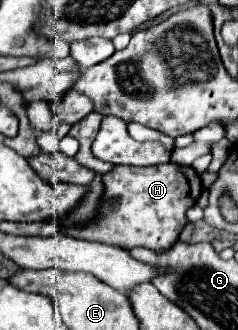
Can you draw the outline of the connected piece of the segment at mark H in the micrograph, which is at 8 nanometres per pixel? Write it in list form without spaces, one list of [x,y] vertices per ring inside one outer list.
[[[159,164],[159,166],[115,166],[103,176],[105,196],[99,208],[99,218],[85,228],[63,230],[77,238],[103,240],[121,248],[145,246],[155,252],[169,248],[187,224],[185,212],[201,194],[201,180],[189,166]]]

